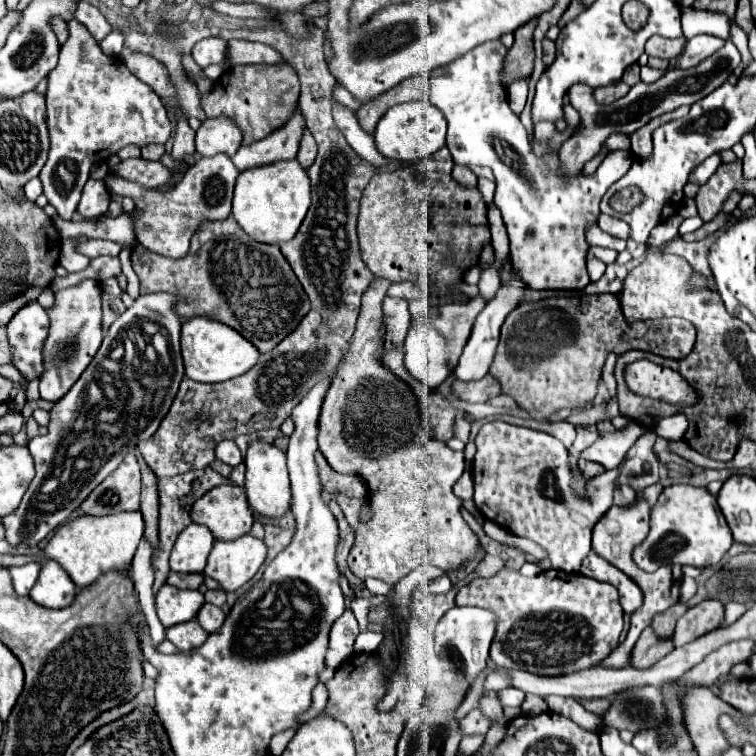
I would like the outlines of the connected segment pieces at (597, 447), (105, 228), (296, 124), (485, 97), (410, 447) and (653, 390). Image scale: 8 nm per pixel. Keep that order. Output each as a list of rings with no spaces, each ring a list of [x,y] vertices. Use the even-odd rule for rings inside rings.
[[[629,422],[623,430],[605,432],[597,438],[593,446],[589,446],[589,452],[597,452],[597,462],[605,464],[605,468],[617,468],[627,454],[627,450],[635,444],[635,440],[645,432],[641,424]]]
[[[139,208],[133,212],[123,212],[119,216],[101,216],[93,220],[59,220],[59,216],[53,218],[55,228],[59,230],[61,238],[71,236],[87,236],[87,238],[101,238],[121,244],[123,248],[129,248],[135,240],[135,220],[139,216]]]
[[[297,110],[295,116],[283,128],[279,128],[277,132],[269,134],[267,138],[251,146],[241,146],[231,160],[239,172],[249,170],[249,168],[267,166],[279,160],[293,160],[297,156],[299,138],[301,138],[303,128],[305,128],[305,120],[301,112]]]
[[[491,40],[487,44],[479,44],[459,60],[435,69],[428,78],[428,99],[447,118],[447,148],[453,156],[453,162],[461,166],[489,166],[493,170],[497,180],[495,204],[501,210],[503,222],[509,232],[511,264],[525,282],[525,286],[533,290],[583,290],[591,282],[585,268],[585,258],[589,250],[589,244],[585,240],[587,222],[597,220],[603,194],[613,182],[625,176],[625,172],[633,164],[633,156],[627,150],[609,152],[593,176],[587,178],[579,174],[577,178],[569,178],[567,182],[559,174],[557,156],[543,156],[543,160],[537,160],[529,146],[525,126],[507,104],[507,90],[501,82],[507,52],[509,48],[505,48],[501,40]]]
[[[375,276],[369,284],[367,292],[363,292],[361,314],[357,320],[355,334],[351,338],[349,350],[345,352],[345,360],[341,362],[321,408],[319,416],[319,450],[327,458],[329,466],[339,474],[353,474],[361,478],[367,486],[365,498],[349,498],[343,492],[335,494],[337,504],[341,506],[349,526],[355,532],[355,542],[349,552],[347,564],[351,572],[365,580],[367,576],[379,578],[387,584],[397,584],[403,576],[415,570],[419,564],[429,562],[443,570],[459,568],[465,560],[477,554],[477,536],[463,522],[459,508],[461,500],[453,494],[453,484],[461,478],[465,470],[463,452],[451,450],[445,442],[433,440],[421,412],[419,396],[411,390],[407,382],[403,382],[393,372],[387,372],[383,364],[379,364],[379,356],[383,356],[389,344],[383,340],[383,298],[391,280],[383,276]],[[361,508],[371,508],[371,520],[361,522]]]
[[[645,358],[627,366],[625,380],[629,388],[641,396],[663,398],[677,404],[693,404],[697,398],[695,388],[691,388],[679,372],[653,364]]]

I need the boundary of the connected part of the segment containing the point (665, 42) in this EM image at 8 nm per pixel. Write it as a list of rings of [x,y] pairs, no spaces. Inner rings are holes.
[[[653,36],[653,38],[649,38],[647,44],[645,44],[645,52],[647,52],[649,56],[659,56],[659,58],[673,60],[673,58],[677,58],[677,56],[681,54],[685,42],[687,42],[685,36],[675,38],[675,40],[671,40],[671,38],[661,38],[661,36]]]

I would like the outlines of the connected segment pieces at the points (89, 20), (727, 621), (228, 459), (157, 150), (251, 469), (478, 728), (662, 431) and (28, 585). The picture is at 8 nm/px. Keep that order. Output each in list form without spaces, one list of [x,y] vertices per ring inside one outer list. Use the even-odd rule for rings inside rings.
[[[77,2],[73,18],[77,18],[81,24],[85,24],[97,42],[101,42],[111,32],[111,24],[101,16],[101,12],[95,6],[91,6],[87,2]]]
[[[729,602],[729,604],[725,604],[725,618],[723,618],[723,622],[719,624],[719,628],[723,628],[723,626],[731,626],[743,612],[745,612],[747,608],[743,606],[743,604],[737,604],[737,602]]]
[[[223,440],[223,442],[219,442],[217,448],[215,448],[215,454],[217,454],[217,458],[219,458],[221,462],[225,462],[225,464],[229,464],[229,466],[237,466],[237,464],[243,462],[241,450],[239,450],[239,446],[235,444],[235,440]]]
[[[147,144],[141,148],[141,158],[145,160],[159,160],[165,152],[165,146],[163,144]]]
[[[253,442],[245,454],[245,492],[249,506],[255,514],[265,516],[269,520],[283,518],[291,508],[291,486],[289,486],[289,472],[285,464],[285,452],[275,448],[267,442]]]
[[[471,710],[467,716],[459,718],[457,724],[459,724],[463,736],[469,736],[469,734],[481,734],[481,736],[485,736],[487,730],[491,728],[491,720],[485,718],[479,710]]]
[[[683,414],[663,418],[655,428],[657,436],[663,436],[667,440],[681,440],[685,430],[687,430],[687,418]]]
[[[29,562],[23,566],[9,566],[7,568],[11,578],[13,578],[13,588],[19,596],[27,596],[29,590],[33,588],[33,584],[37,582],[37,576],[41,572],[41,564],[37,562]]]

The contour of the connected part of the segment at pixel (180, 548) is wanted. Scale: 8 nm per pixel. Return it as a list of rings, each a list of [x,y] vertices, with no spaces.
[[[189,524],[177,538],[171,552],[171,570],[175,572],[203,572],[207,556],[211,552],[215,538],[211,530],[201,524]]]

